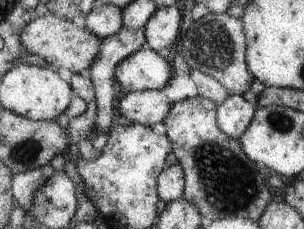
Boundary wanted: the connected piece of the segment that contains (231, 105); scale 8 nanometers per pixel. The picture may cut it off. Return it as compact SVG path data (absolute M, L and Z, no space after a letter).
M229 95L223 104L216 108L216 121L221 132L239 141L241 135L251 124L256 106L249 103L243 95Z

